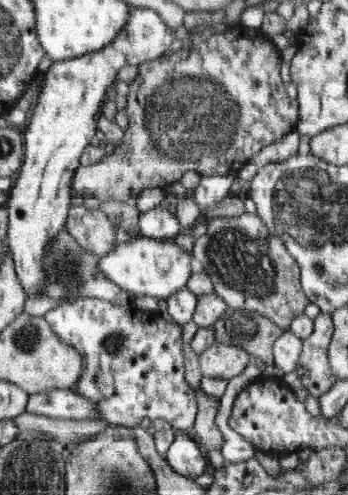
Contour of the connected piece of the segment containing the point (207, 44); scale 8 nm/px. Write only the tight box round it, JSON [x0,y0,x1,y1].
[73,26,300,205]

